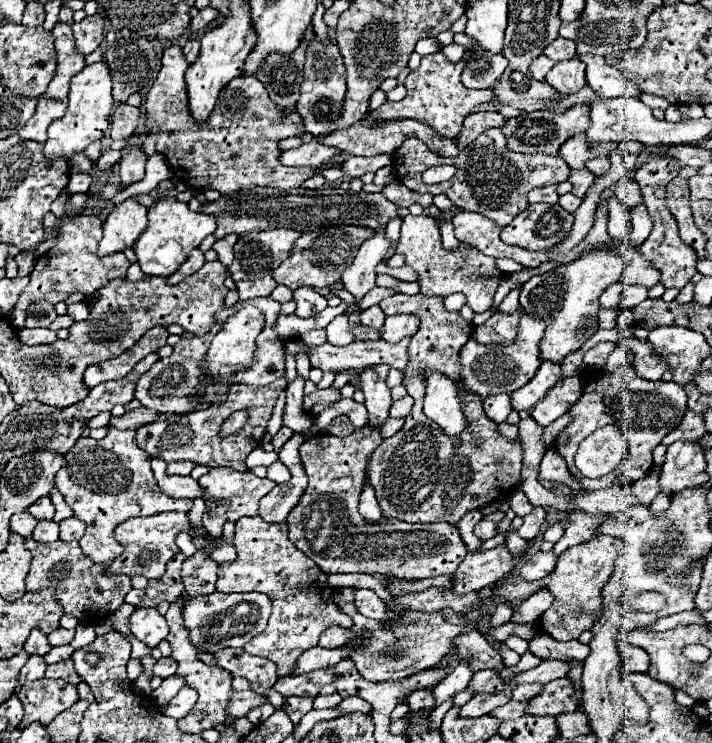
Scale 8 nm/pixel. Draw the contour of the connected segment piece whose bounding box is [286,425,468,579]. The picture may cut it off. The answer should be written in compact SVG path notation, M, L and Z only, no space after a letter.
M368 425L356 429L348 437L334 437L330 433L318 433L306 439L300 447L300 459L310 479L298 505L290 511L288 537L290 541L308 555L324 573L384 573L400 579L426 579L438 575L454 575L460 561L466 557L468 547L460 537L456 525L450 523L404 523L398 519L384 519L380 523L366 523L358 513L358 495L366 481L366 467L370 453L380 443L380 431Z

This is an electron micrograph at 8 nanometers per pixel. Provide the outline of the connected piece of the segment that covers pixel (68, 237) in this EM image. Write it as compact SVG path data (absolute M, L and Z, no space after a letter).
M80 215L80 217L70 217L70 223L58 223L58 243L42 257L36 259L34 263L34 269L30 273L30 283L26 285L26 289L22 291L18 303L16 303L16 309L26 309L30 307L30 303L34 301L48 301L48 303L60 303L64 301L70 293L82 293L82 295L92 295L94 291L98 291L100 287L104 287L110 279L116 279L116 277L124 277L126 275L126 269L130 265L130 261L118 251L118 253L112 253L112 255L104 255L100 257L98 255L98 241L102 239L102 221L96 217L96 215Z

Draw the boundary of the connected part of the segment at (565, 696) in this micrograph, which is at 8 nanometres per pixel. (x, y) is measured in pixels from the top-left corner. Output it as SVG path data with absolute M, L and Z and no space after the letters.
M566 677L546 683L544 691L528 701L526 713L530 713L530 715L560 715L560 713L576 711L578 703L574 703L574 699L570 699L572 689L574 689L574 685Z

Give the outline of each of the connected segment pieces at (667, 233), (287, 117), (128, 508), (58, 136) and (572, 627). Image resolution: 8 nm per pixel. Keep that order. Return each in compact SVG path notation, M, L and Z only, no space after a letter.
M654 213L652 221L654 229L640 245L640 253L660 271L660 283L664 287L682 289L696 273L696 251L682 243L678 225L670 213Z
M178 45L166 47L162 55L162 69L150 87L146 95L146 111L148 111L148 125L146 131L152 127L158 129L158 141L156 149L162 153L172 167L174 175L192 191L206 191L206 189L216 189L220 193L232 193L240 189L248 189L254 185L266 185L266 187L278 187L278 189L292 189L300 187L304 179L312 177L316 171L312 167L286 167L280 163L280 147L278 143L286 137L292 135L304 135L304 121L298 115L296 109L286 109L280 111L276 103L268 97L266 87L254 77L254 75L238 75L232 79L222 91L220 97L214 105L214 111L210 113L208 121L198 123L194 121L190 107L188 107L188 95L186 95L186 81L184 73L190 67L190 63L184 59L184 53Z
M108 427L108 435L102 441L82 437L64 455L64 465L56 473L56 489L62 491L66 503L74 511L74 517L86 523L80 549L92 563L110 563L122 553L122 545L114 539L114 527L124 519L164 511L188 513L192 509L192 499L170 499L158 491L150 469L150 457L136 447L134 435L134 429L122 431Z
M94 63L86 65L78 75L72 77L70 83L70 93L68 93L68 109L66 115L52 121L48 127L48 139L44 143L44 155L48 159L70 159L72 155L84 151L90 143L98 141L110 123L110 113L112 113L112 79L106 63Z
M596 535L586 543L580 543L580 545L566 549L564 555L558 559L554 573L540 579L540 581L526 583L520 577L510 577L502 583L502 587L498 585L496 589L482 589L480 593L486 597L504 597L510 603L516 603L522 597L526 599L538 587L548 587L554 595L554 603L540 617L544 631L550 633L550 637L554 637L558 641L578 639L584 631L590 630L599 619L602 609L601 591L614 571L614 565L616 565L620 551L622 551L622 539L608 537L608 535Z

